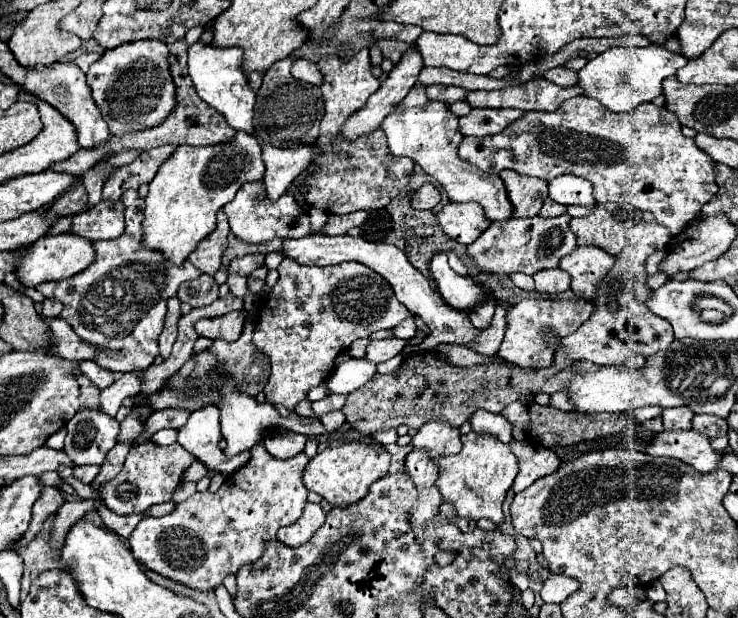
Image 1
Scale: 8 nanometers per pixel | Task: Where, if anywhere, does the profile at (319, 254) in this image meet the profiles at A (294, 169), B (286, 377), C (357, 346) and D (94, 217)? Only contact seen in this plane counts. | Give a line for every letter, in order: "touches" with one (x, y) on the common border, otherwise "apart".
A: apart
B: touches (359, 263)
C: apart
D: apart

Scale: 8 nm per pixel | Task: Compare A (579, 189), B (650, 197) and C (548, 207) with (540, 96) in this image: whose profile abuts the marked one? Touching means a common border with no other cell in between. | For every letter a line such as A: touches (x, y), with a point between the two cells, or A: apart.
A: apart
B: touches (554, 109)
C: apart

